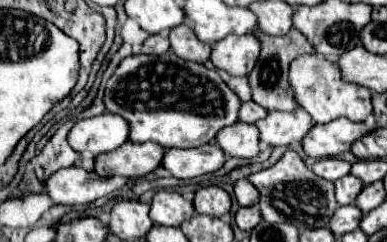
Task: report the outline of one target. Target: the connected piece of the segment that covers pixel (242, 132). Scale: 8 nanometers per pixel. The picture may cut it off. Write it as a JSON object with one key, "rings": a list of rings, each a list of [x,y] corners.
{"rings":[[[238,121],[238,123],[222,129],[216,135],[216,141],[222,147],[222,151],[226,151],[226,155],[230,155],[230,157],[254,159],[260,153],[258,129],[256,129],[256,125],[250,125],[250,123]]]}

